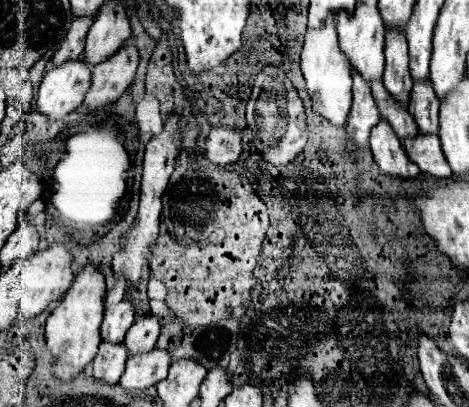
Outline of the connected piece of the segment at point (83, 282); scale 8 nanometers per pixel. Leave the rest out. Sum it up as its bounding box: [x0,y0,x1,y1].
[45,262,105,380]

